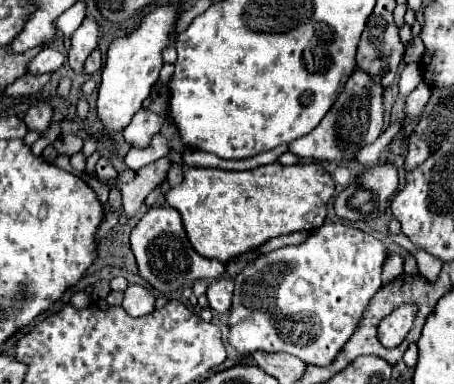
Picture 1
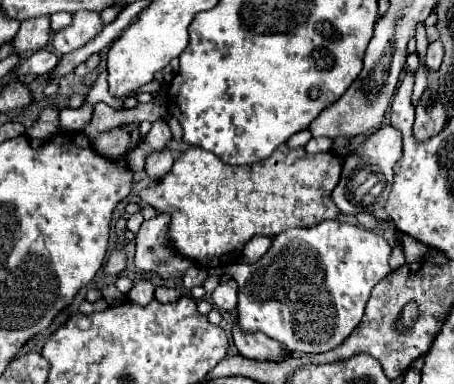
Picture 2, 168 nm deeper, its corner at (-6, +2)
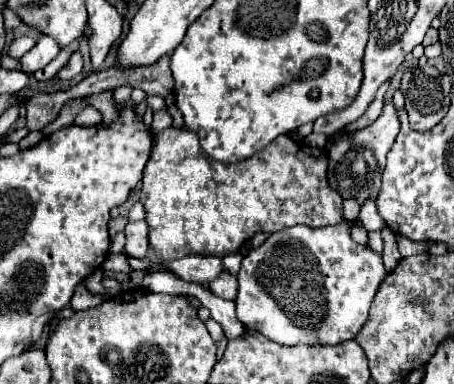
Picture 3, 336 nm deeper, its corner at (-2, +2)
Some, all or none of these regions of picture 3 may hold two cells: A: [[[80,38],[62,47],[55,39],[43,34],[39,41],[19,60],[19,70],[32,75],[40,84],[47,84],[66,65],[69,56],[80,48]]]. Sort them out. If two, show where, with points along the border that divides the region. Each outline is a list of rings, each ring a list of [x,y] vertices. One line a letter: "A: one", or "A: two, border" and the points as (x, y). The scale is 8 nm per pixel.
A: two, border (62, 47), (53, 60), (33, 74)

